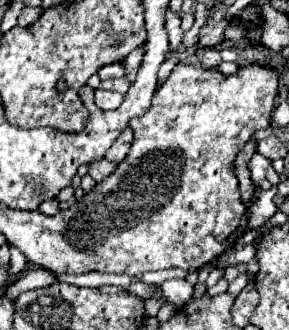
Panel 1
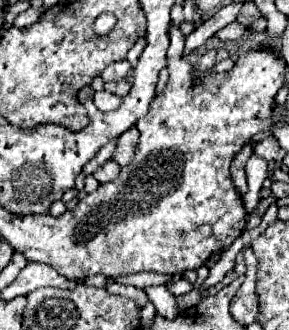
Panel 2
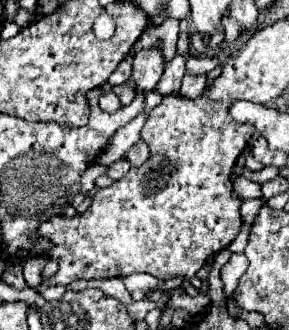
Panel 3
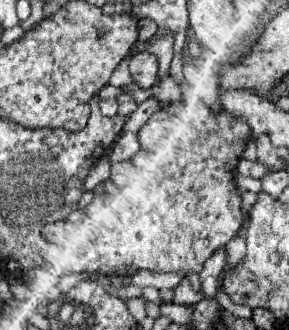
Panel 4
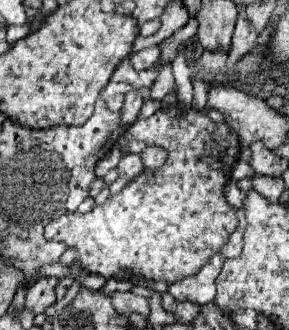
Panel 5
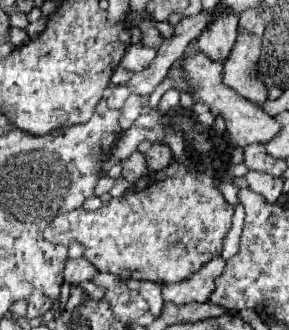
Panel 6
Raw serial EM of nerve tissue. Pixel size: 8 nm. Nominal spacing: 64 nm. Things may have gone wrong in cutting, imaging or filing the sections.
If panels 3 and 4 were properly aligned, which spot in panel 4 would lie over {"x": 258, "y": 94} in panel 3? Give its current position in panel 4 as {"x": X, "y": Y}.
{"x": 261, "y": 90}

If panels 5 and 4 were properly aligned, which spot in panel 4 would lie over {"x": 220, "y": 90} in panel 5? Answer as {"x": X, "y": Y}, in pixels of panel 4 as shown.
{"x": 222, "y": 85}

